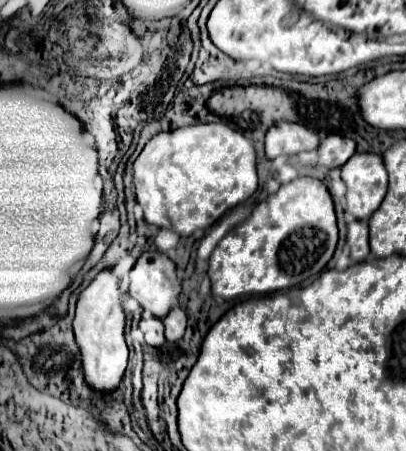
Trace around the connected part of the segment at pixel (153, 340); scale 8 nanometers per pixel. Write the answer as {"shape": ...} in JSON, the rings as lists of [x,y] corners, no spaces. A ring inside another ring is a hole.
{"shape":[[[141,318],[139,328],[143,332],[143,338],[149,346],[153,348],[161,348],[165,344],[165,336],[163,336],[163,322],[157,318]]]}

